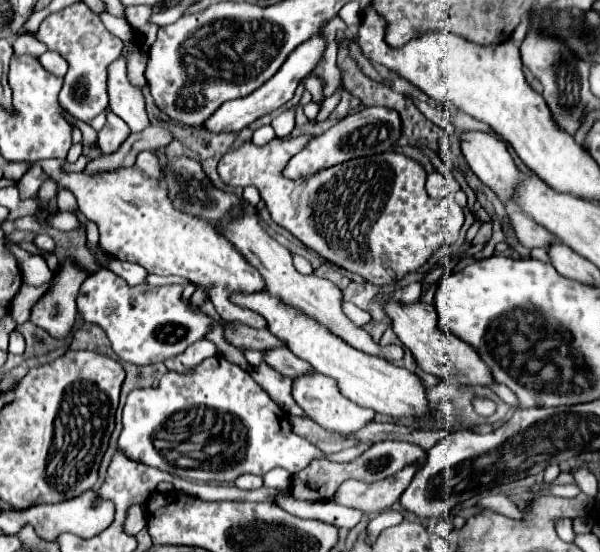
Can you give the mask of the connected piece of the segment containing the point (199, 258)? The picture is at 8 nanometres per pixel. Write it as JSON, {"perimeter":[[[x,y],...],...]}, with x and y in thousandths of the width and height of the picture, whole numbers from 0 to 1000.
{"perimeter":[[[73,288],[60,292],[60,299],[67,299],[97,335],[127,353],[140,393],[157,400],[167,415],[170,451],[187,466],[230,476],[247,487],[247,495],[300,498],[330,520],[347,520],[350,542],[370,578],[397,582],[423,596],[443,592],[443,578],[433,567],[383,545],[383,534],[390,531],[447,527],[437,513],[437,498],[430,498],[430,487],[423,487],[410,466],[390,451],[390,440],[383,440],[373,422],[363,422],[370,418],[367,411],[337,393],[297,382],[280,346],[270,342],[260,324],[243,321],[227,299],[167,310],[157,317],[140,310],[110,313],[107,288]]]}

